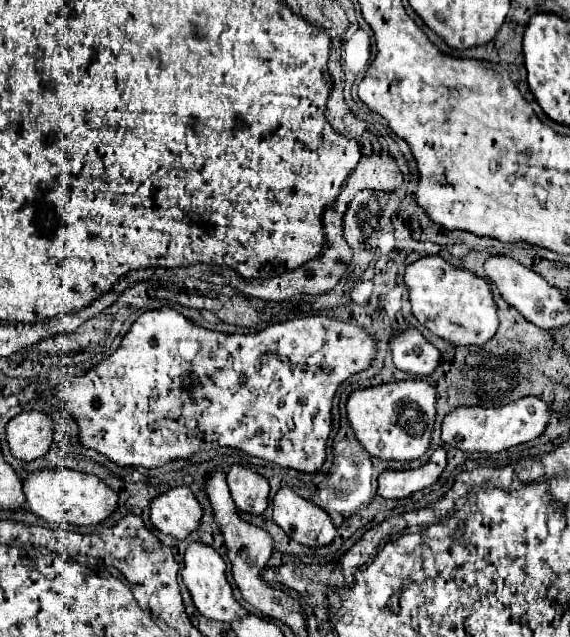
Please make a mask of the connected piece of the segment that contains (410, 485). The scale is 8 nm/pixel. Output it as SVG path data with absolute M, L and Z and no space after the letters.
M445 449L433 451L429 461L417 469L387 469L379 475L379 495L385 499L403 499L411 493L433 485L447 465Z

